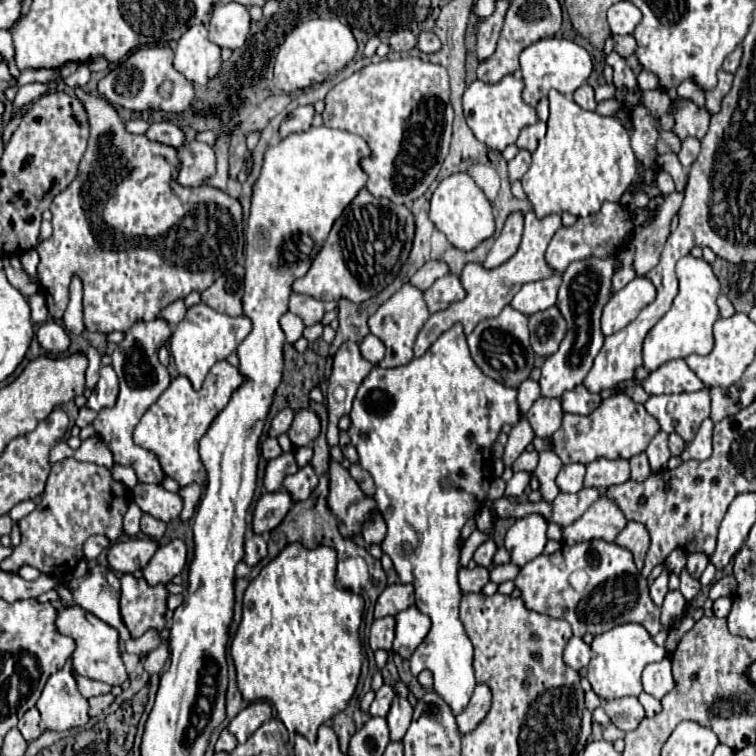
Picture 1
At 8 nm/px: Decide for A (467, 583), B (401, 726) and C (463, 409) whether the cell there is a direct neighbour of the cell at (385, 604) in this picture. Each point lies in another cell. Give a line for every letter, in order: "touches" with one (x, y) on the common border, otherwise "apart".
A: apart
B: apart
C: touches (412, 587)

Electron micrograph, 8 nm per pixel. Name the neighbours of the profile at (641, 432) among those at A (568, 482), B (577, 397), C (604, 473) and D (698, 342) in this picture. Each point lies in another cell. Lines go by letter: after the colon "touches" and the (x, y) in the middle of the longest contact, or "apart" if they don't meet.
A: touches (575, 462)
B: touches (586, 414)
C: touches (607, 458)
D: apart

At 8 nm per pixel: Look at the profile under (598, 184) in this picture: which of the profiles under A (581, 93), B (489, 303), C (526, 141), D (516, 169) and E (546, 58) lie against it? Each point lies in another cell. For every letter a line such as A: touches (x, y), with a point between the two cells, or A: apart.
A: touches (580, 105)
B: touches (545, 215)
C: touches (541, 139)
D: touches (529, 167)
E: touches (558, 91)

